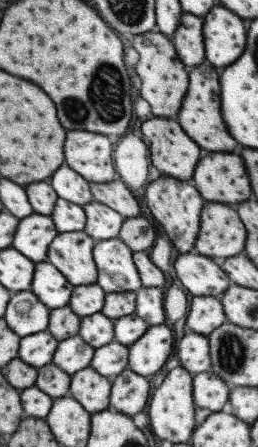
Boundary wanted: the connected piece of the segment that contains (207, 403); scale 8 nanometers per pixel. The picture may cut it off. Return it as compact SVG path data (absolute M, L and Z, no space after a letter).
M209 370L192 376L192 396L197 408L207 408L212 413L223 408L230 393L230 386Z

